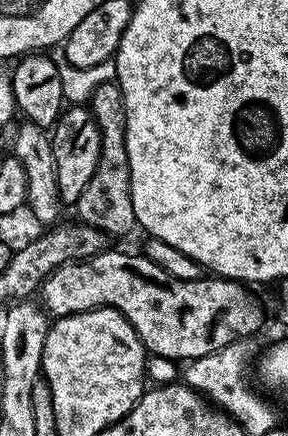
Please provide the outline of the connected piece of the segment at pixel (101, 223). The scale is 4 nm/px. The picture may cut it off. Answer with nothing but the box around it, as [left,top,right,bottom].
[74,82,136,237]

